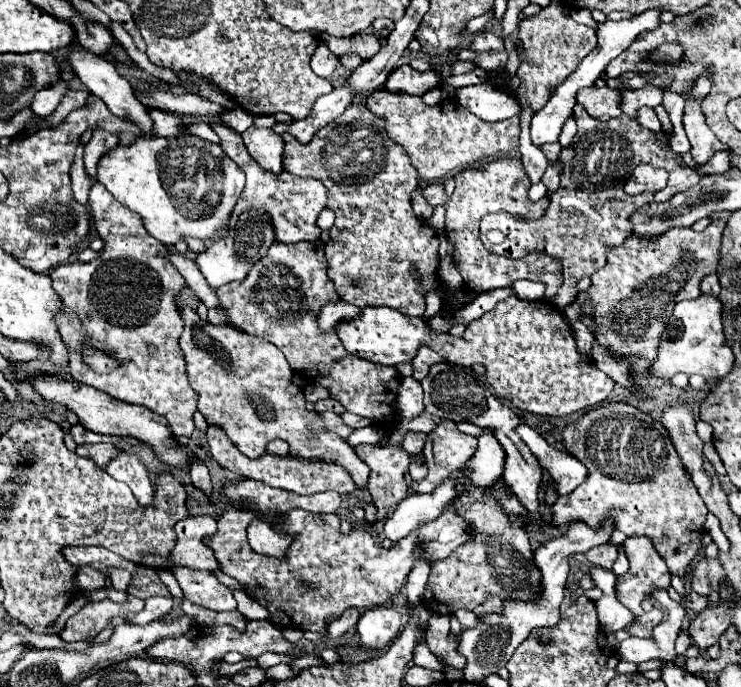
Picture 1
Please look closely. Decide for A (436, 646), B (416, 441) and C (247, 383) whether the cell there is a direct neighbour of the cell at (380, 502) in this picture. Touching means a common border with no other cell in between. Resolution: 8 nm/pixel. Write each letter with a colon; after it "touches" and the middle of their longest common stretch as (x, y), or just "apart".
A: apart
B: touches (405, 452)
C: touches (367, 467)

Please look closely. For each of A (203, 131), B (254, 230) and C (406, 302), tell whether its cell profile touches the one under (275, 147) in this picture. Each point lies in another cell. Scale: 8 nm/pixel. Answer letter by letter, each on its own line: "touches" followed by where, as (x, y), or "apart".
A: apart
B: apart
C: touches (282, 153)

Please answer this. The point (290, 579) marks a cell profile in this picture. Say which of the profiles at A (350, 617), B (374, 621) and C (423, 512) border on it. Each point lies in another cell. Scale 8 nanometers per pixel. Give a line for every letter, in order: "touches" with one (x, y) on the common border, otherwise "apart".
A: touches (351, 607)
B: touches (376, 606)
C: touches (421, 524)

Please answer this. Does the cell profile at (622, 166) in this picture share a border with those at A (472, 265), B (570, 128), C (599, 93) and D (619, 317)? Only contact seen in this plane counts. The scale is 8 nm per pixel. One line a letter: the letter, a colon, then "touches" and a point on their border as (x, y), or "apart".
A: touches (515, 215)
B: touches (575, 134)
C: touches (586, 111)
D: touches (606, 255)

